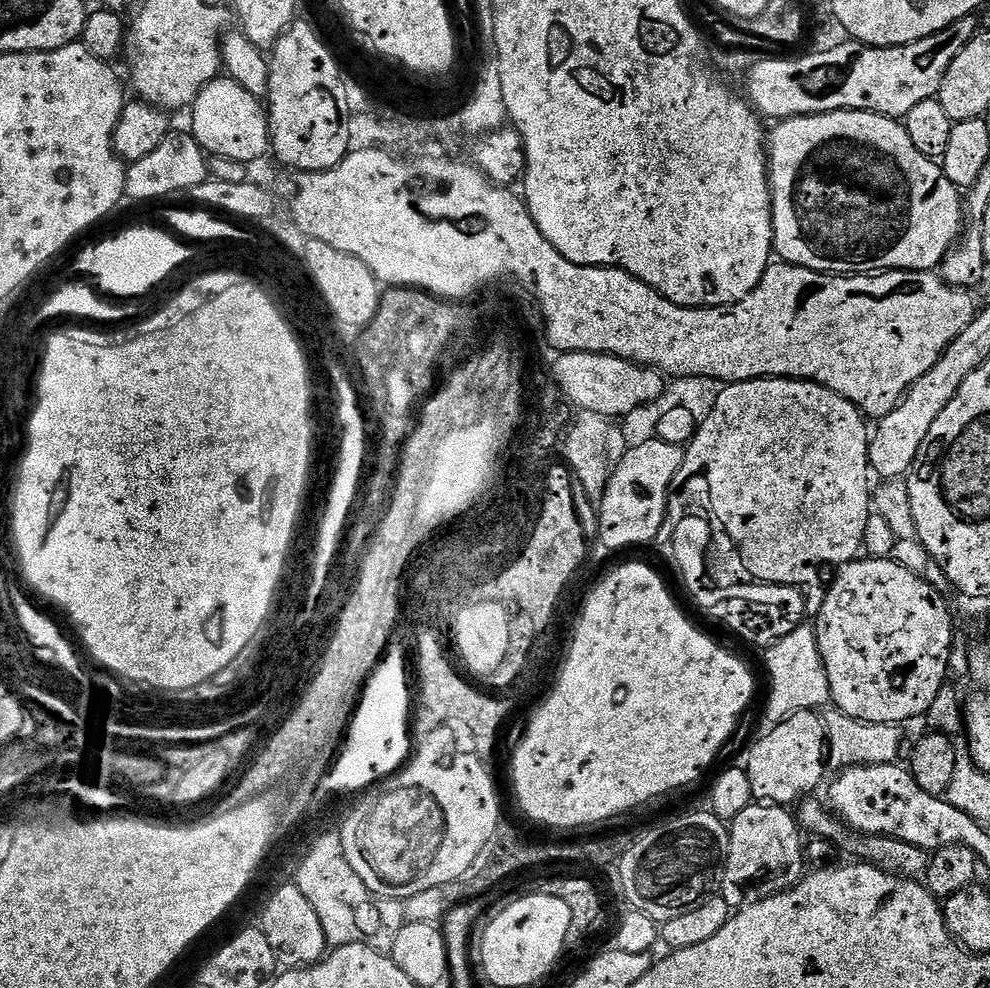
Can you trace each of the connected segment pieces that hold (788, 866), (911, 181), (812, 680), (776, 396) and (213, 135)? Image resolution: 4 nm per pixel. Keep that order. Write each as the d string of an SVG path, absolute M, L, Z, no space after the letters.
M754 802L730 822L728 830L728 857L724 863L722 895L729 909L739 910L747 904L765 900L785 892L800 883L806 875L804 868L804 844L800 841L802 829L793 813L783 804Z
M823 112L813 116L799 116L789 120L781 120L773 128L776 129L773 132L771 129L770 135L766 140L766 147L768 149L768 184L772 187L772 247L775 255L783 263L829 274L879 274L885 270L890 272L930 272L939 269L941 262L944 261L944 256L952 249L952 245L960 239L960 233L964 226L964 200L962 199L962 192L961 189L954 186L954 182L950 182L950 178L946 178L943 167L933 157L922 154L922 150L918 150L918 146L914 146L914 142L910 142L910 134L904 129L903 123L899 119L883 116L882 114L874 114L873 112Z
M793 627L790 634L773 642L763 654L764 664L768 667L768 684L772 687L768 692L769 725L780 724L799 712L823 709L823 704L831 701L830 682L826 678L815 627Z
M772 376L768 380L747 380L737 384L726 384L713 410L708 417L699 421L694 438L687 444L684 461L676 475L676 482L684 481L685 477L697 473L698 470L707 473L711 479L713 499L718 503L721 520L724 520L729 532L736 536L740 547L743 548L744 558L747 560L744 570L753 575L754 581L761 585L812 584L819 578L823 568L828 568L831 564L836 564L835 566L851 564L861 555L864 548L866 522L873 511L873 493L870 491L870 485L868 486L870 428L867 426L869 427L864 413L858 411L849 400L842 398L842 394L834 394L834 390L816 383L815 380L789 380L787 376Z
M217 78L200 90L198 98L190 105L192 112L191 135L195 136L205 153L221 156L251 165L270 152L268 139L268 113L265 105L244 89L236 80Z

